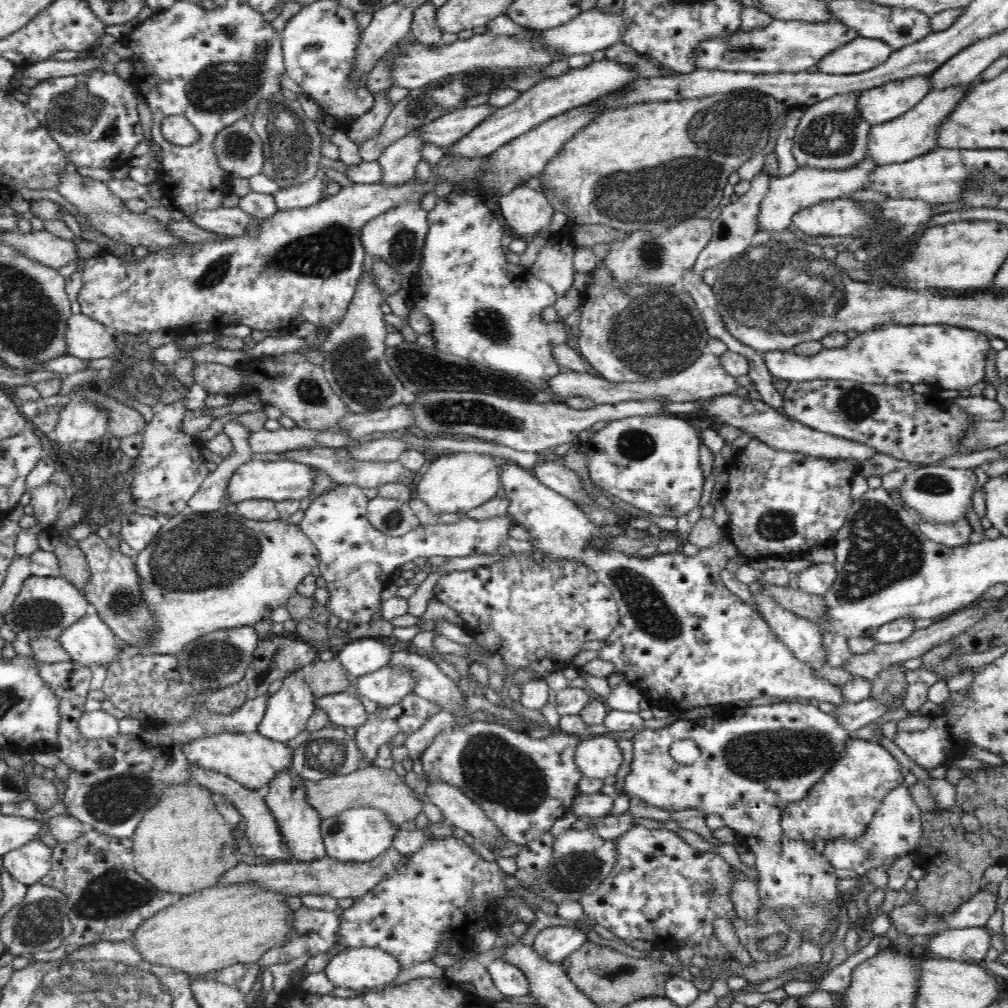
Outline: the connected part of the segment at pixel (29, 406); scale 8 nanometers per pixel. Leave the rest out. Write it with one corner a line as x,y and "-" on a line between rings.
57,394
47,398
40,397
38,400
19,402
19,407
31,426
46,439
52,435
60,420
60,412
70,400
71,397
68,394

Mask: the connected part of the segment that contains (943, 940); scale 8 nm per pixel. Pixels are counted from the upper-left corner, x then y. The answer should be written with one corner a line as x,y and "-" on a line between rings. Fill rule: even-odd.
984,927
954,928
934,936
923,951
937,959
982,963
990,941
990,935

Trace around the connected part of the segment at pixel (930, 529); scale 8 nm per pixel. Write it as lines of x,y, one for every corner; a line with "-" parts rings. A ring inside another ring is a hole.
908,508
908,510
912,512
920,532
926,538
950,547
969,544
968,540
970,540
973,529
970,527
967,518
960,518
954,524
934,524
933,522
926,522
921,514
917,514
915,510
911,510
911,508

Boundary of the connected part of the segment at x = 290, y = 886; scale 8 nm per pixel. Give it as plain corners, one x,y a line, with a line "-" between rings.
390,848
382,855
366,862
340,862
329,856
310,864
296,861
278,861
270,864
257,862
255,865
250,865
240,860
235,867
228,869
217,880
217,885
228,886
228,884
251,882
270,888
272,892
287,892
287,894
298,897
305,894
328,894
336,900
339,898
359,899
363,894
371,891
384,877
395,873
397,868
405,863
404,857
405,855
395,848

